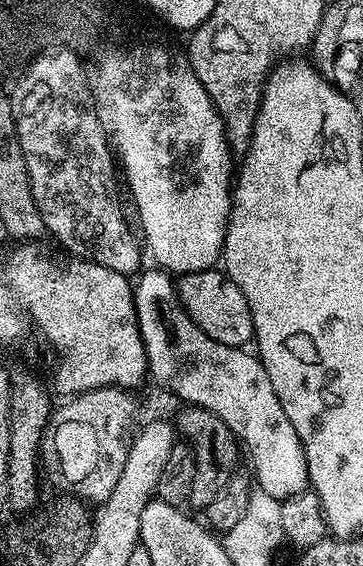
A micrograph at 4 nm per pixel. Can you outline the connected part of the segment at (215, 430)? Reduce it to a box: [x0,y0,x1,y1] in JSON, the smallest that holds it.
[176,406,240,510]

